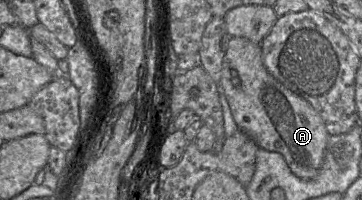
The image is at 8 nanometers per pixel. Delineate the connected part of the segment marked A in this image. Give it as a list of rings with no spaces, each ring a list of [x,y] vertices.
[[[230,37],[222,62],[218,87],[219,93],[224,93],[226,96],[239,130],[250,136],[258,147],[280,153],[291,172],[298,178],[312,180],[317,177],[329,138],[325,123],[309,102],[287,89],[267,71],[263,64],[260,44],[243,37]]]

